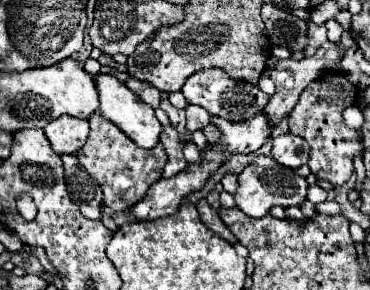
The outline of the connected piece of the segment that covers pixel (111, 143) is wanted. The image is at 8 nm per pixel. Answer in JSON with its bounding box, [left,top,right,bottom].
[76,113,166,211]

